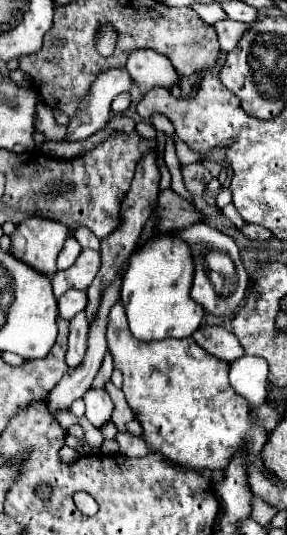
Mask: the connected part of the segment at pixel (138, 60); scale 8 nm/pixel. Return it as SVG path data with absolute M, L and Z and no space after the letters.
M135 49L129 55L127 71L139 83L143 93L151 91L153 87L171 87L179 83L179 75L173 71L171 61L151 49Z

